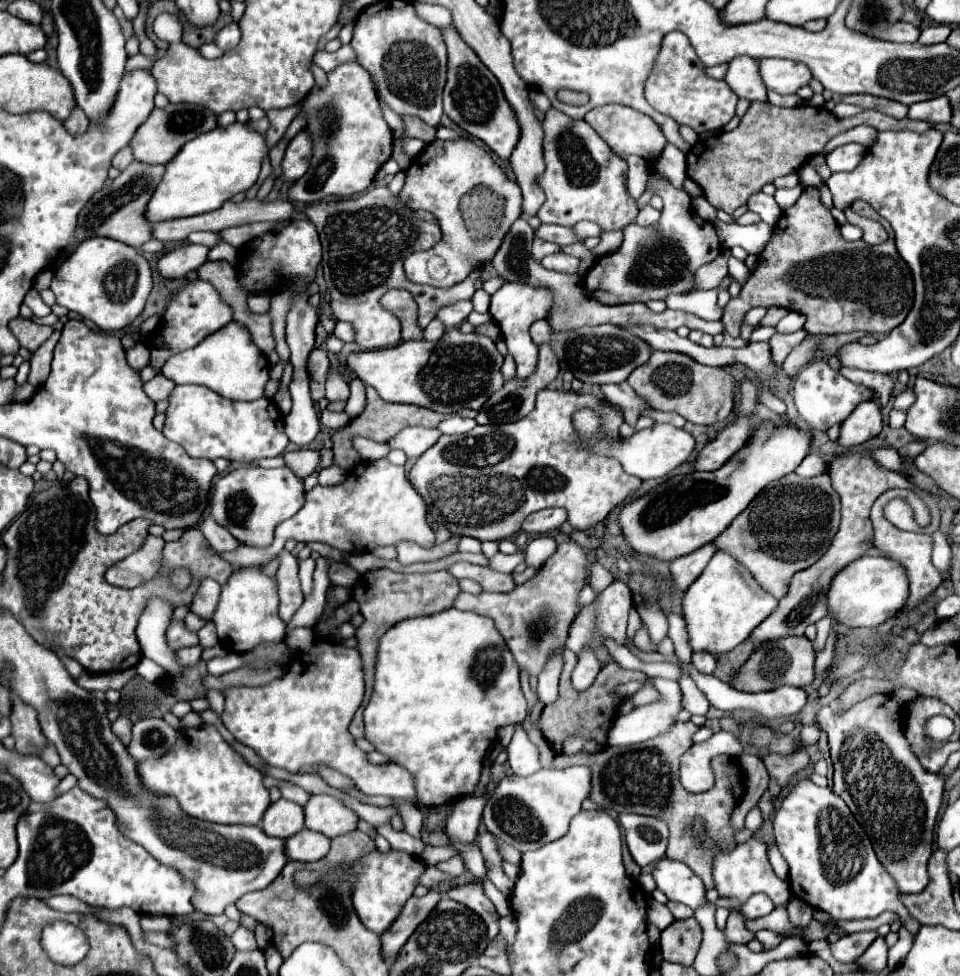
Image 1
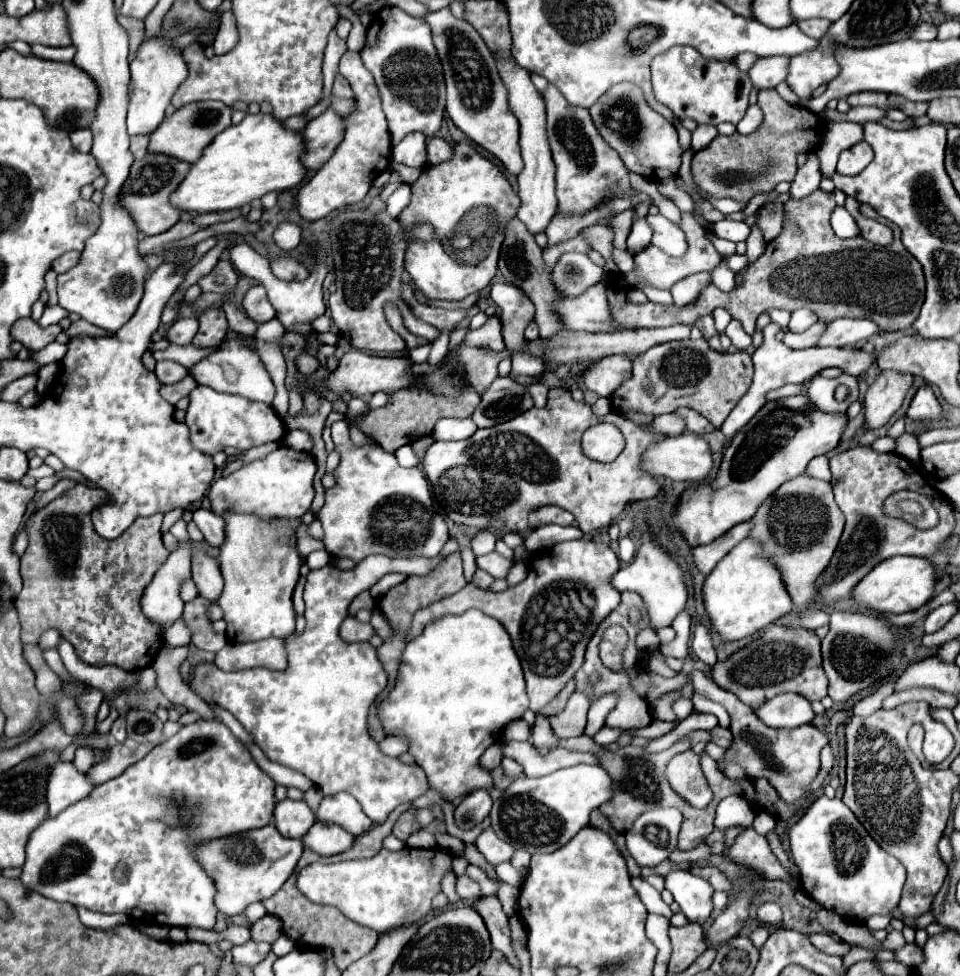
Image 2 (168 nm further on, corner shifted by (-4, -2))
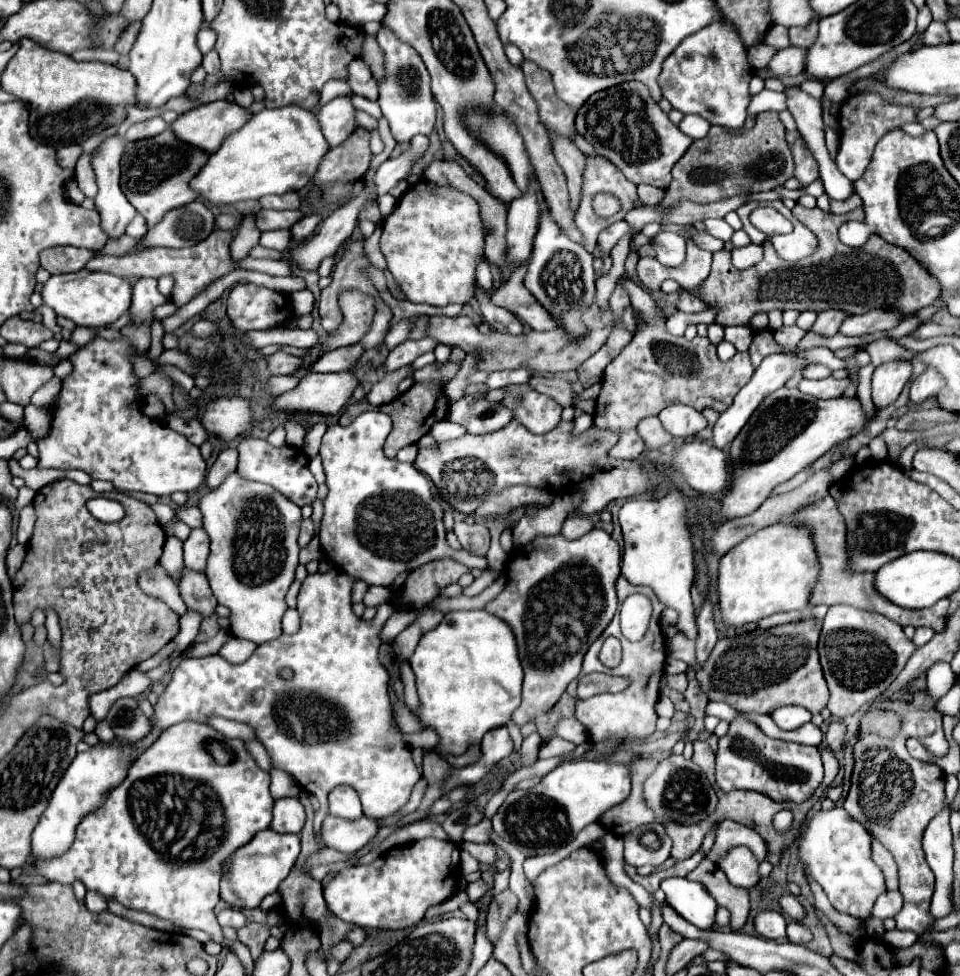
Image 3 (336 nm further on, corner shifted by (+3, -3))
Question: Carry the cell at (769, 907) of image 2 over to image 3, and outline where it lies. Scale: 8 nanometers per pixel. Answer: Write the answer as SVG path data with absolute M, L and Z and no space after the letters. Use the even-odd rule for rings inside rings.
M761 911L755 917L755 929L765 939L781 939L785 937L785 917L779 911Z

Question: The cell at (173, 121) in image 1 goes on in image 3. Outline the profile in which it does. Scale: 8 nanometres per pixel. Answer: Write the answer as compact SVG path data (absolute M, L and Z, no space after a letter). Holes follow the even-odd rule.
M219 99L179 115L177 121L171 123L171 131L187 145L201 149L203 153L213 153L219 149L221 139L245 125L249 117L251 113L247 109Z

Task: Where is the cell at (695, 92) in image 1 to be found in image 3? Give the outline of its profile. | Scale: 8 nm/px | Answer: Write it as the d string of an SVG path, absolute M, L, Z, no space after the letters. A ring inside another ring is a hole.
M713 23L687 39L663 61L661 75L657 79L663 97L673 109L683 115L701 115L711 125L743 127L749 105L749 81L755 75L747 63L747 51L741 45L739 35L723 23Z

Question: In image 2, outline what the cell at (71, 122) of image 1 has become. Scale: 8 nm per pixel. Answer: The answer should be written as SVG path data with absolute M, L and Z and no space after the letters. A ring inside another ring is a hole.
M88 128L70 132L70 140L78 152L90 152L90 148L92 148L92 132Z

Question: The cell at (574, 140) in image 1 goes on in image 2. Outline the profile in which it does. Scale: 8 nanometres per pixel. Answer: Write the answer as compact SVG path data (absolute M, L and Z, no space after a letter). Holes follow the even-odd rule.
M548 84L548 88L542 92L542 98L548 116L548 126L546 126L548 142L556 164L558 212L566 214L588 212L590 208L606 200L608 196L606 188L612 184L630 190L628 170L624 168L624 162L620 160L620 156L616 156L616 152L612 152L612 148L608 148L608 144L604 144L604 138L596 132L592 124L590 112L580 106L568 104L554 84Z

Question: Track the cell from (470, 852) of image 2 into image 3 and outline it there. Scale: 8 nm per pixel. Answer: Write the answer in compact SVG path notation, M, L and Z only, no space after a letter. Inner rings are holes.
M463 841L461 849L467 851L467 853L471 853L477 861L483 861L483 863L495 863L495 859L497 859L493 845L479 845L479 843Z

